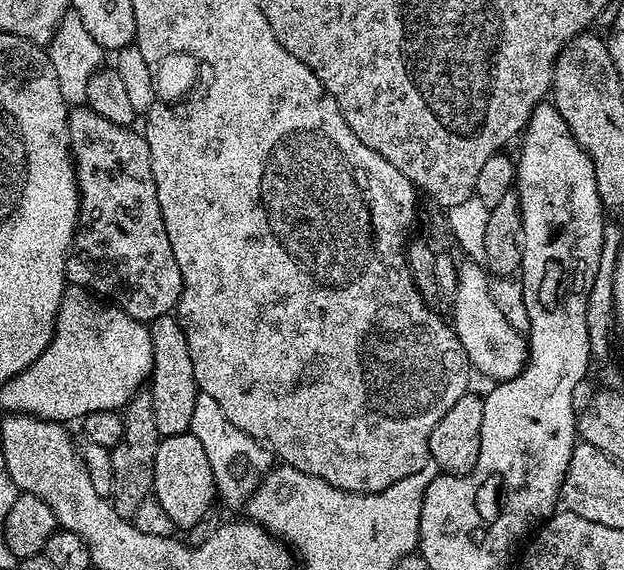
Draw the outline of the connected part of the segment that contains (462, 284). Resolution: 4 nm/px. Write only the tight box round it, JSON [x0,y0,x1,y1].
[449,263,527,382]

